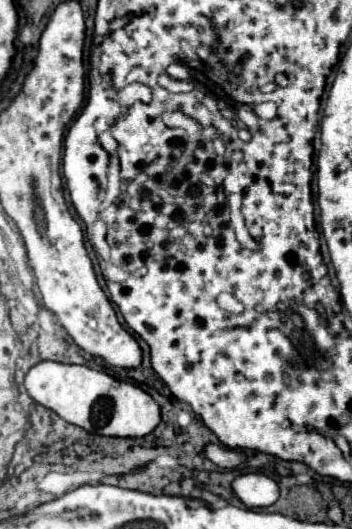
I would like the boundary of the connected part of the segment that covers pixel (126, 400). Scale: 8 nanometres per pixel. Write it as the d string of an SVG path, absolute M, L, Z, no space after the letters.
M44 360L28 370L24 386L38 404L54 410L66 422L100 436L146 436L160 424L160 408L150 394L88 366Z

